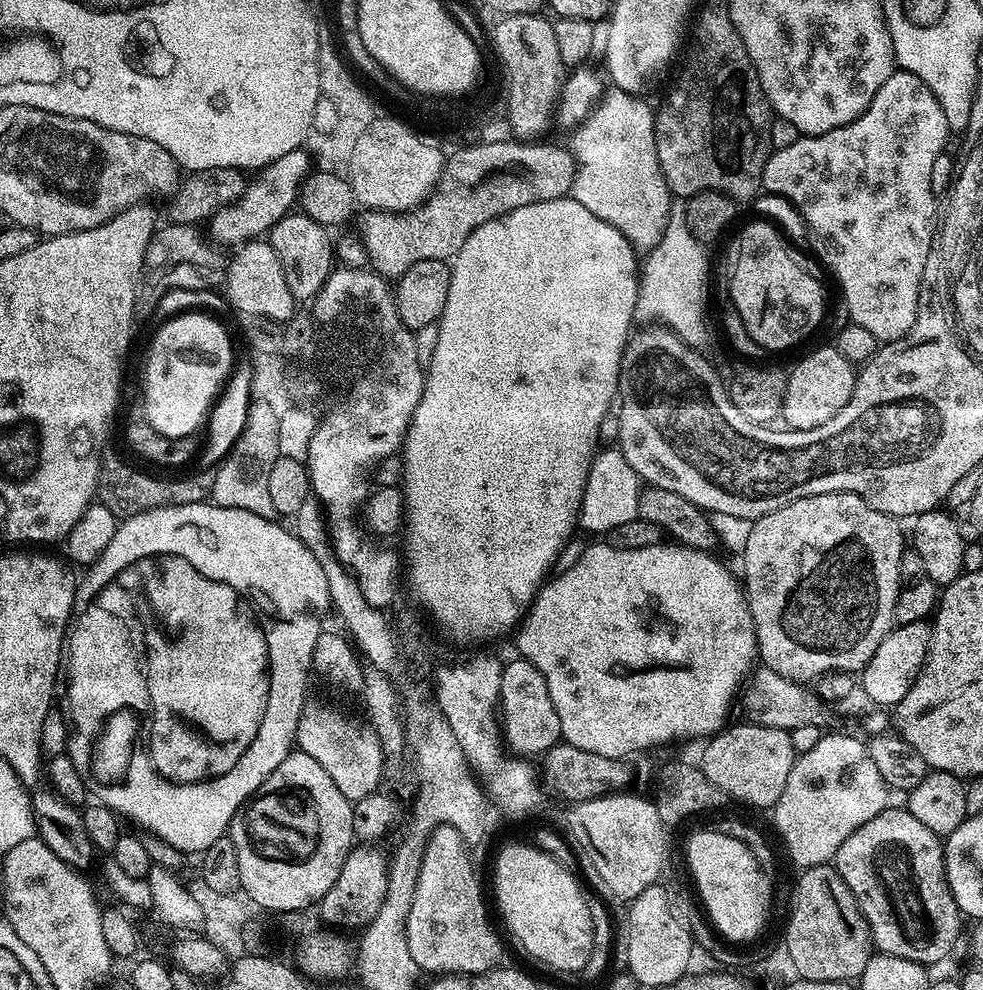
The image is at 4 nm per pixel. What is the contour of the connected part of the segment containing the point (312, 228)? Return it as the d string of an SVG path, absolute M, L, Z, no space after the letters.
M293 210L266 233L266 239L272 245L274 254L278 254L278 262L282 262L282 274L286 274L286 286L290 286L293 298L297 302L304 302L311 296L312 299L319 297L334 267L334 240L329 229L314 222L314 218L302 210Z

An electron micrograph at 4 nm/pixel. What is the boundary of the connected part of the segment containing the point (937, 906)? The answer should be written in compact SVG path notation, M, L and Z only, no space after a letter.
M907 807L902 809L885 808L883 812L874 818L870 818L870 822L866 822L866 826L858 826L858 830L854 830L854 834L850 834L850 838L846 838L846 842L842 842L842 846L836 852L834 867L839 876L846 882L850 894L854 894L856 904L860 907L860 912L868 923L868 929L872 932L872 943L883 955L897 956L925 966L933 966L932 964L946 959L951 954L952 947L955 946L956 939L960 936L962 913L959 906L954 902L948 879L944 873L944 846L941 837L934 835L930 830L926 830L926 826L922 826L922 822L918 822L918 818L914 818L914 814L910 814Z

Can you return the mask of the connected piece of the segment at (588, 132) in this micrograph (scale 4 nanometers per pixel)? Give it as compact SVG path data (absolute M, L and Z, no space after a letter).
M612 90L601 99L588 119L571 133L573 136L570 148L577 163L576 177L570 193L571 199L586 206L586 210L602 218L602 222L617 228L637 250L651 250L660 241L668 221L668 210L672 204L668 184L664 181L658 162L655 129L656 117L653 105L648 105L639 95Z

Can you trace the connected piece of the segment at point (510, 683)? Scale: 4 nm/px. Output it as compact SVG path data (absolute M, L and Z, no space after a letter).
M515 658L505 663L502 667L502 678L500 679L500 698L498 701L498 716L502 721L502 740L508 743L508 748L520 758L526 756L543 757L555 744L561 743L560 723L558 713L554 711L554 702L550 702L550 690L546 690L546 678L534 670L534 666L523 658Z

